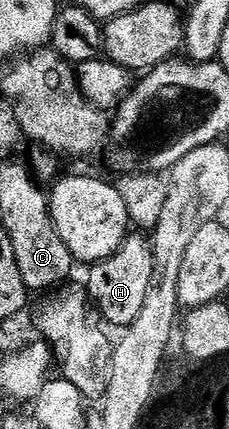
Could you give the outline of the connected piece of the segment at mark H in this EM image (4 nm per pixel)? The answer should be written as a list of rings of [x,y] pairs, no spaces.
[[[129,232],[118,252],[105,261],[96,262],[87,272],[86,288],[97,314],[109,326],[127,327],[134,323],[134,319],[138,319],[142,306],[146,304],[146,290],[150,288],[150,278],[154,276],[151,240],[143,232]]]

